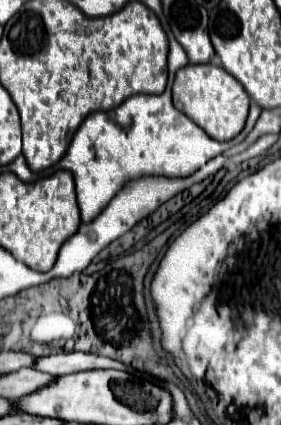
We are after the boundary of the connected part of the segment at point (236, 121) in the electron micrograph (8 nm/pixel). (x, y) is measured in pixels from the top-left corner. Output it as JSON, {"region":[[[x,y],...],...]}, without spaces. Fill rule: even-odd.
{"region":[[[188,64],[180,68],[172,84],[172,100],[182,114],[216,140],[232,140],[244,128],[250,108],[250,96],[238,80],[234,80],[222,66],[212,64]]]}

